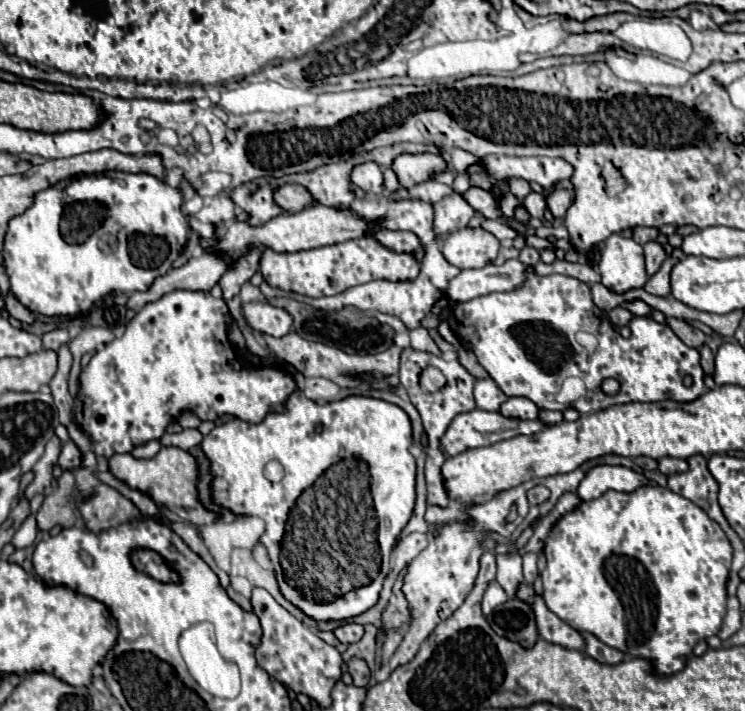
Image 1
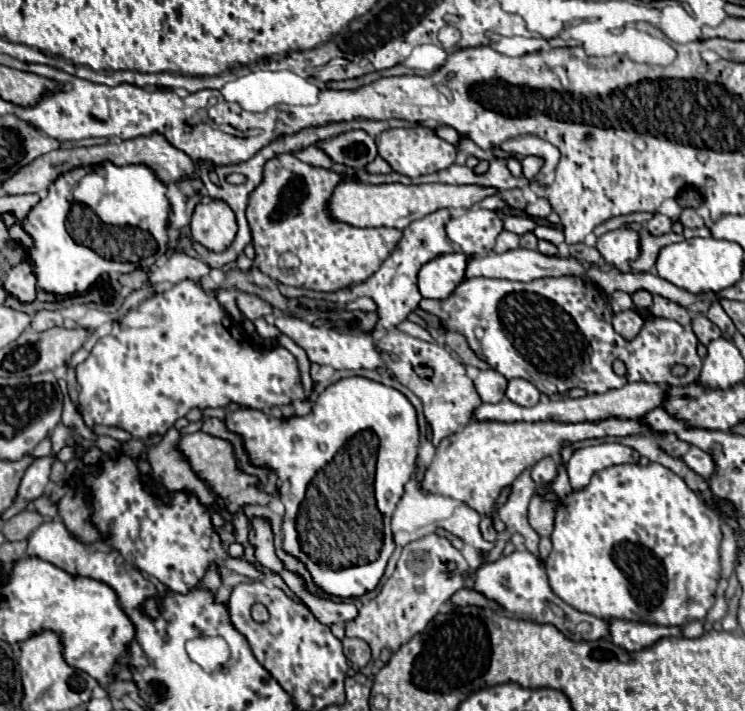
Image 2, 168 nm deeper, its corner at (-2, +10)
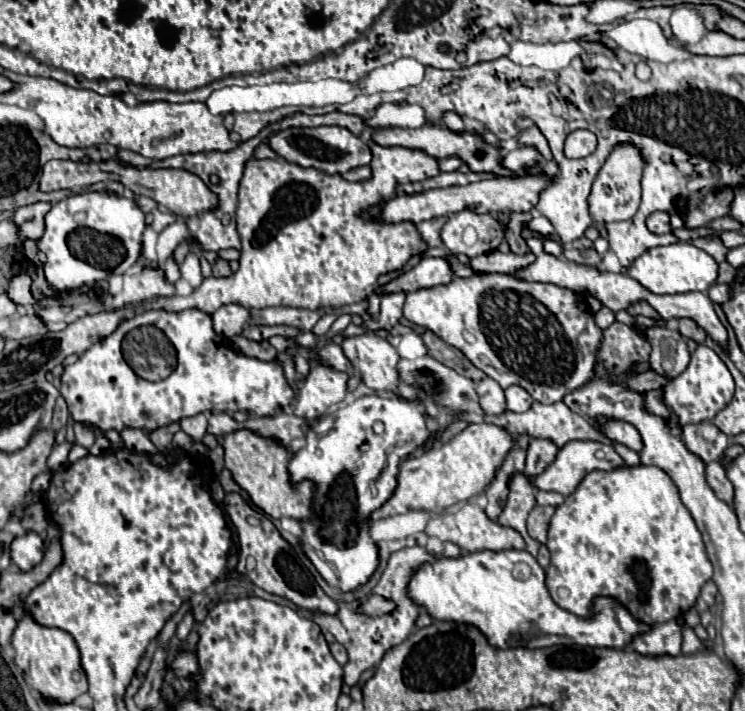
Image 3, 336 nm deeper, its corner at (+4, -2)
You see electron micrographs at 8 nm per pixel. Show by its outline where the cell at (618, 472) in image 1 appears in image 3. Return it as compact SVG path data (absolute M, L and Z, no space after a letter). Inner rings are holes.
M572 440L558 450L556 460L550 464L550 468L546 468L546 472L530 478L530 484L544 492L560 492L560 494L568 496L576 490L576 486L588 472L614 470L620 466L624 466L624 460L620 458L620 454L614 450L612 444L602 444L602 442L592 442L592 440Z

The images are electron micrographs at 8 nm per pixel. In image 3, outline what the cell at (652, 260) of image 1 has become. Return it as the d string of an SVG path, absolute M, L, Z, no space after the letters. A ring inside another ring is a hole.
M652 212L652 214L648 216L646 224L648 224L650 232L654 232L654 234L666 234L666 232L672 230L666 212Z

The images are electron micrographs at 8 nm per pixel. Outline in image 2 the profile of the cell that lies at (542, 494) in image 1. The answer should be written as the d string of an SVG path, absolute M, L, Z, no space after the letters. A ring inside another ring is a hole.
M544 458L536 466L532 466L532 480L538 486L552 482L554 476L556 476L556 462L554 462L554 458Z

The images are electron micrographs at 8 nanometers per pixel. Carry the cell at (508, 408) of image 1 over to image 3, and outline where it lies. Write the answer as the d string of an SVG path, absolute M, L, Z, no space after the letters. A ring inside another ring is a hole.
M510 386L506 388L506 402L508 402L508 410L526 412L534 402L534 398L522 386Z

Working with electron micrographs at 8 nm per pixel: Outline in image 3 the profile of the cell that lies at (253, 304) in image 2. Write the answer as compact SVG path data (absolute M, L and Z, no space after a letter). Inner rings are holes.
M224 304L212 314L214 330L218 334L222 332L226 338L242 334L242 328L248 320L250 320L250 312L238 304Z

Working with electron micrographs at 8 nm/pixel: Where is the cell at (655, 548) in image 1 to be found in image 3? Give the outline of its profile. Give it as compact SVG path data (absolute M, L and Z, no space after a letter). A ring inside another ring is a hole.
M622 466L610 472L592 470L586 474L578 488L556 508L546 546L552 558L546 570L548 592L560 608L576 616L592 614L594 596L612 596L618 598L636 620L664 624L692 608L702 584L712 578L710 560L702 548L702 536L682 504L676 484L656 466Z

